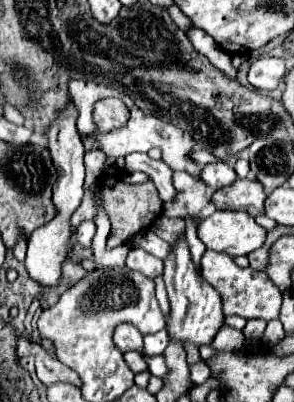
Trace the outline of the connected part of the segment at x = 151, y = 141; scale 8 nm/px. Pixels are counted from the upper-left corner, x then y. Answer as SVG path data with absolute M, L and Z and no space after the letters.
M123 95L121 97L125 101L125 105L129 107L131 111L131 119L127 121L125 127L121 129L115 129L115 131L109 131L109 133L95 133L95 141L99 143L99 149L107 155L107 157L125 157L127 153L133 153L133 151L149 151L151 147L161 147L163 149L163 161L175 169L175 171L185 171L189 175L193 175L195 179L199 179L199 173L201 173L201 167L197 163L193 163L187 155L189 151L195 147L195 141L189 133L183 133L183 129L177 129L175 125L171 123L165 123L161 121L159 117L151 117L147 113L143 113L133 101L131 97Z

